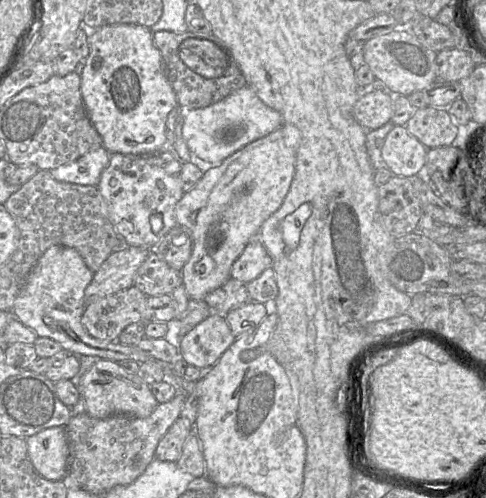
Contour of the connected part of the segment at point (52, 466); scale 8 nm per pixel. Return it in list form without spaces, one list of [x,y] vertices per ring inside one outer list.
[[[64,426],[44,429],[25,439],[28,457],[43,478],[62,481],[68,468],[68,442]]]

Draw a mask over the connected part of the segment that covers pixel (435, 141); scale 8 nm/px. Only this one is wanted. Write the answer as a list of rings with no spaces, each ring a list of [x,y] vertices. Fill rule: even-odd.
[[[431,106],[416,109],[405,126],[427,149],[450,146],[459,133],[459,125],[446,108]]]

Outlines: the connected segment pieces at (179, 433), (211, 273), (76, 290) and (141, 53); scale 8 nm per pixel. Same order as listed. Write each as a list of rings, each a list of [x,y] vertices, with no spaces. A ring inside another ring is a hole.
[[[179,417],[158,443],[155,458],[160,461],[177,463],[184,444],[194,433],[194,425],[187,419]]]
[[[281,126],[272,133],[270,133],[269,135],[260,138],[243,147],[241,150],[235,152],[233,155],[223,160],[221,164],[214,165],[213,168],[210,168],[207,172],[203,173],[201,179],[196,183],[196,185],[192,189],[183,194],[182,198],[177,203],[175,208],[175,219],[177,225],[186,227],[190,231],[192,237],[191,256],[181,271],[183,281],[182,285],[184,285],[186,293],[191,299],[191,302],[203,302],[205,296],[208,293],[223,285],[230,278],[230,272],[234,261],[241,255],[245,246],[251,240],[258,238],[258,233],[263,223],[281,206],[284,198],[286,197],[289,191],[291,182],[294,177],[295,162],[296,162],[295,150],[285,145],[284,133]]]
[[[63,245],[51,246],[38,259],[17,295],[12,308],[13,316],[38,337],[47,337],[58,342],[62,350],[69,354],[117,363],[132,360],[141,364],[154,360],[135,346],[99,340],[87,333],[81,319],[86,307],[84,291],[92,281],[93,274],[75,249]]]
[[[117,24],[102,26],[97,29],[91,29],[87,37],[89,45],[89,55],[85,59],[84,68],[82,70],[82,73],[80,74],[80,90],[82,95],[82,101],[90,122],[100,135],[104,148],[110,154],[118,153],[124,155],[149,155],[159,152],[166,147],[165,123],[169,112],[172,109],[177,108],[178,105],[175,93],[166,78],[164,72],[164,63],[161,54],[153,43],[152,34],[153,32],[148,27],[135,24]]]

